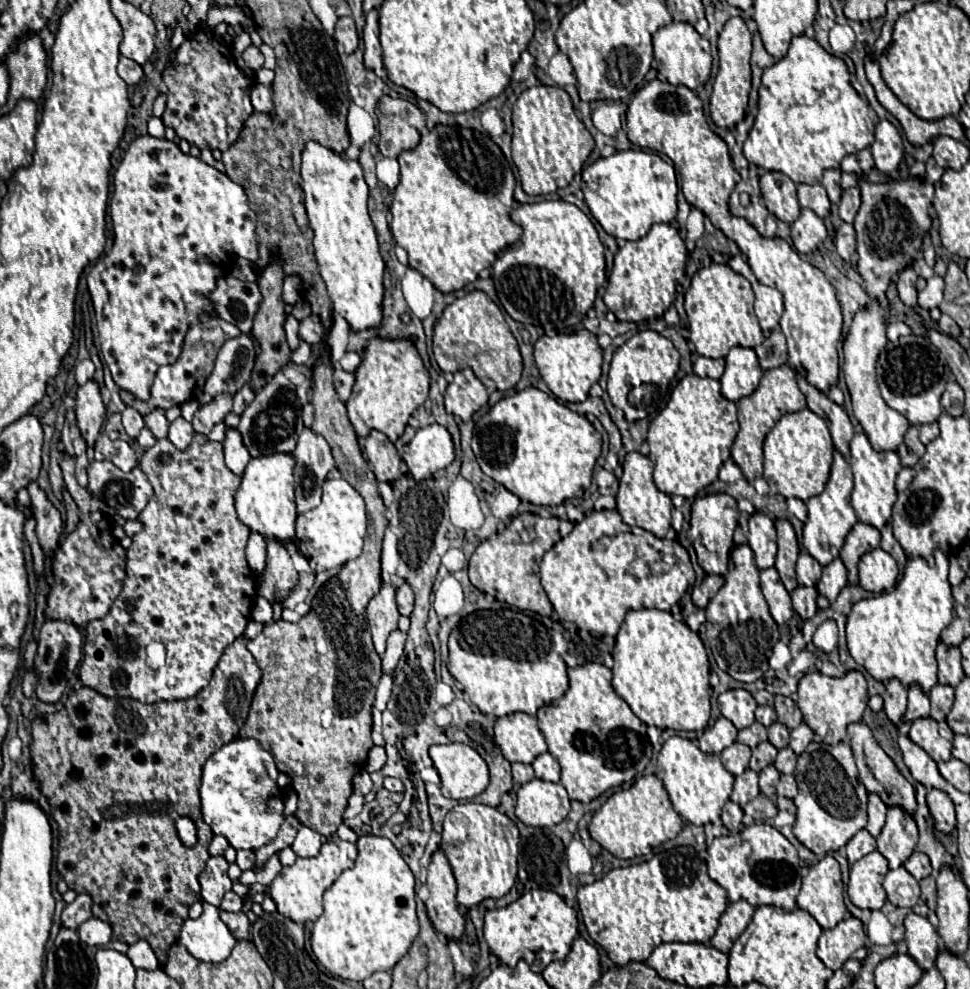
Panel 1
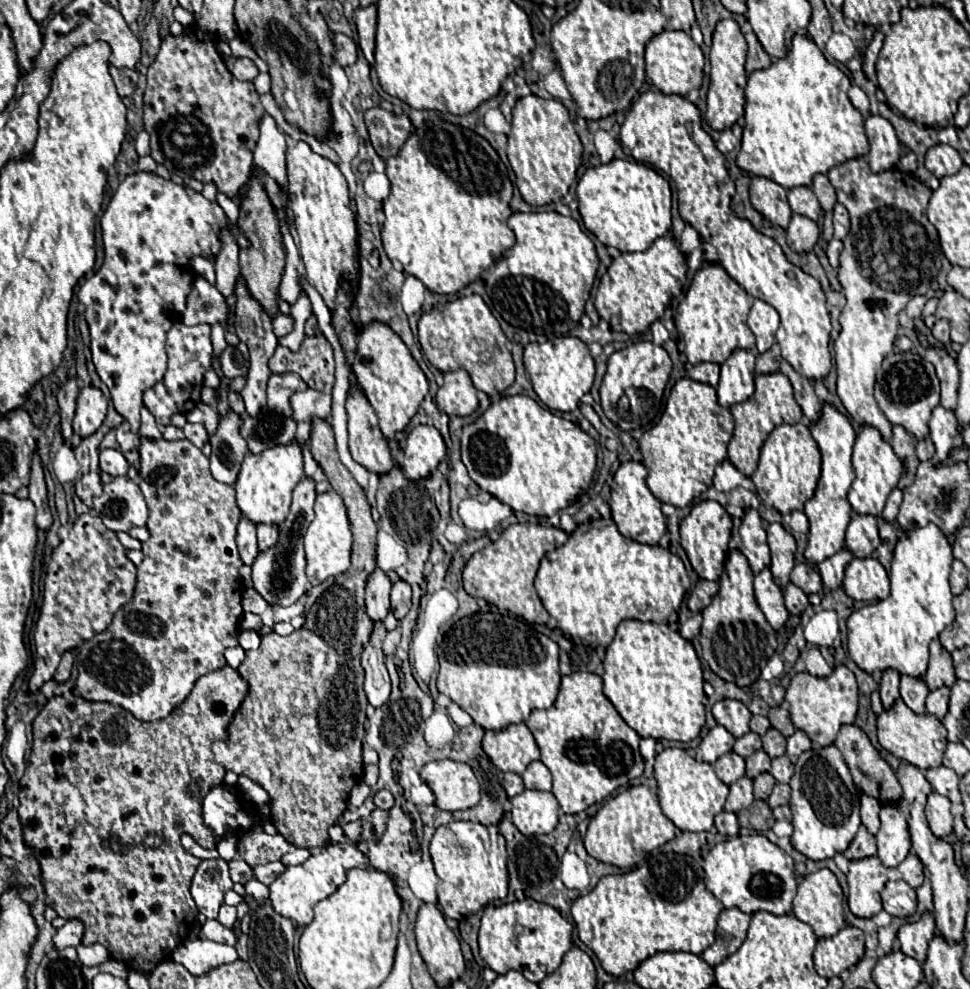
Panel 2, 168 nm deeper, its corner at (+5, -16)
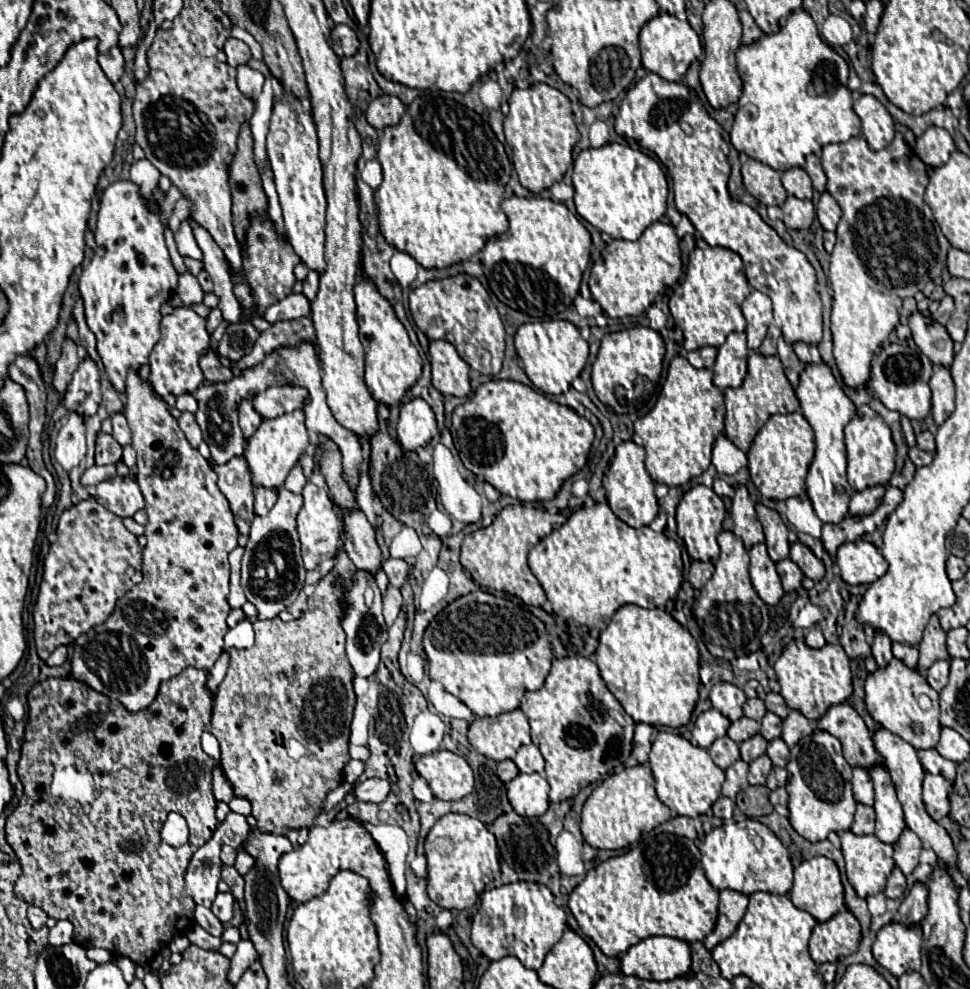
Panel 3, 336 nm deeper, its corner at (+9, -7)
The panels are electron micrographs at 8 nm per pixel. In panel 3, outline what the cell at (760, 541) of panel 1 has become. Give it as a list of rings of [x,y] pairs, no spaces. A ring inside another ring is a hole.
[[[745,485],[735,487],[731,517],[735,521],[733,533],[745,543],[747,549],[751,549],[755,543],[765,541],[763,527],[761,527],[761,523],[757,519],[757,513],[755,513],[755,503],[751,501]]]

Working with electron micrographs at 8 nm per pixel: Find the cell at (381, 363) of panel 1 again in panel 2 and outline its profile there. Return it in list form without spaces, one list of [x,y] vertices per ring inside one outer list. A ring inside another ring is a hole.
[[[371,322],[357,336],[357,354],[353,362],[353,376],[357,388],[367,396],[379,418],[379,430],[387,440],[393,440],[397,432],[405,430],[409,420],[419,410],[425,394],[429,392],[427,378],[419,364],[413,360],[403,340],[385,324]]]

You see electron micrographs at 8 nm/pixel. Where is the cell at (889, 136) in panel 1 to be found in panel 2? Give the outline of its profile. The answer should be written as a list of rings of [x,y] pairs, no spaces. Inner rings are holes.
[[[869,116],[865,120],[865,132],[869,138],[869,154],[867,162],[873,172],[885,172],[891,170],[899,162],[901,144],[895,136],[893,126],[881,118],[881,116]]]

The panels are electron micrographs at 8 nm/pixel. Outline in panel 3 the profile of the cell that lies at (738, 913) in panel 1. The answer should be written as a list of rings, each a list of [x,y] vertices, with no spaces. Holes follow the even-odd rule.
[[[721,891],[719,899],[719,919],[713,933],[705,939],[705,947],[711,951],[717,943],[731,937],[743,919],[747,909],[747,895],[739,891]]]

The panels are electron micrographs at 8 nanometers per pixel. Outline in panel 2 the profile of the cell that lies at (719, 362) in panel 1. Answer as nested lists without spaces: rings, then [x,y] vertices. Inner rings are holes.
[[[701,362],[697,366],[689,366],[687,368],[687,376],[695,382],[701,384],[709,384],[709,386],[717,386],[719,380],[719,364],[711,364],[711,362]]]

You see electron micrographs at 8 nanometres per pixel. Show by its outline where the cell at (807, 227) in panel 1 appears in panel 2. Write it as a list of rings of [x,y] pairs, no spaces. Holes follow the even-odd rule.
[[[795,214],[791,218],[791,224],[787,228],[787,244],[793,252],[811,252],[813,246],[817,244],[819,238],[819,228],[813,220]]]

